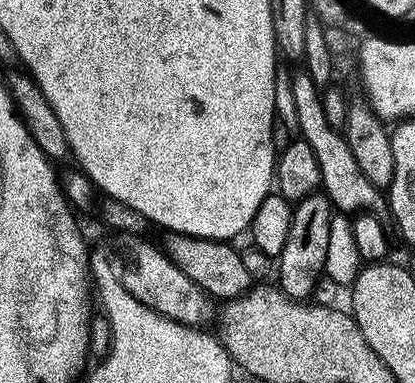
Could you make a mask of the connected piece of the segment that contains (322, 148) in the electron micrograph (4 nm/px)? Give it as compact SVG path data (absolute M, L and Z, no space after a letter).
M306 72L292 73L291 75L294 107L297 110L297 124L300 125L298 137L313 148L313 156L317 156L317 168L321 168L321 190L336 211L348 216L356 212L370 212L380 216L386 215L389 210L385 201L384 191L378 190L361 172L357 160L353 157L353 148L349 148L346 137L335 131L325 120L322 108L323 95L321 90L310 79Z

